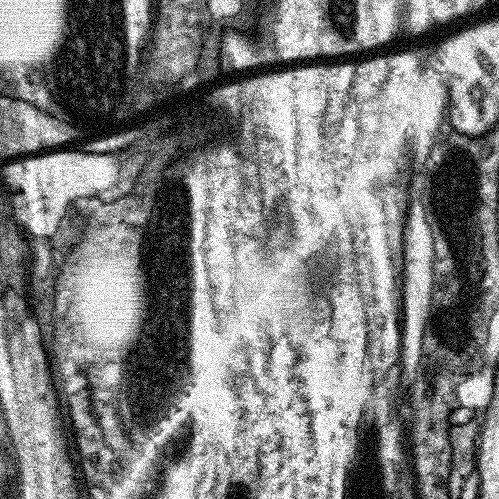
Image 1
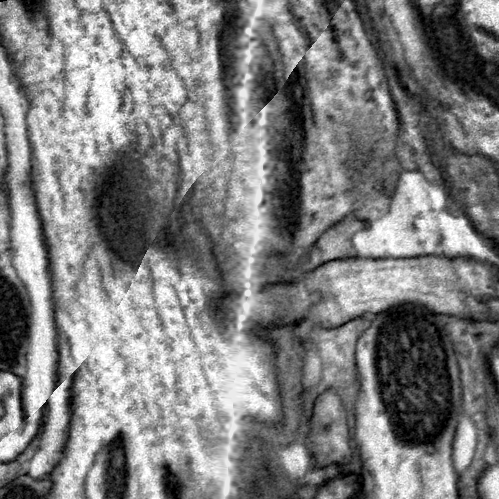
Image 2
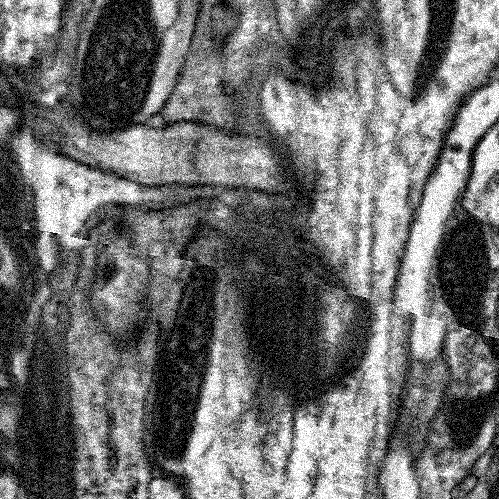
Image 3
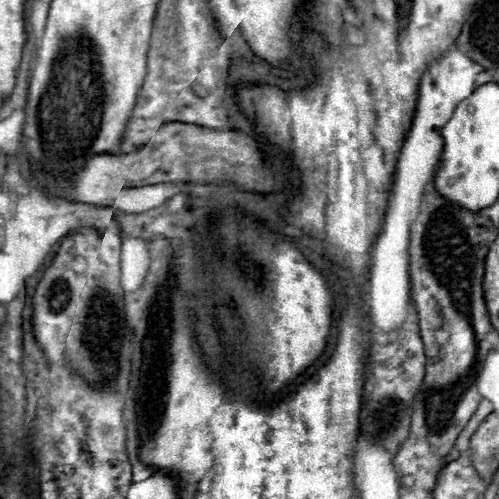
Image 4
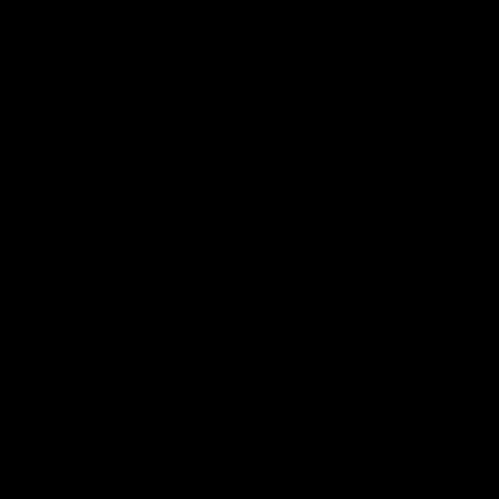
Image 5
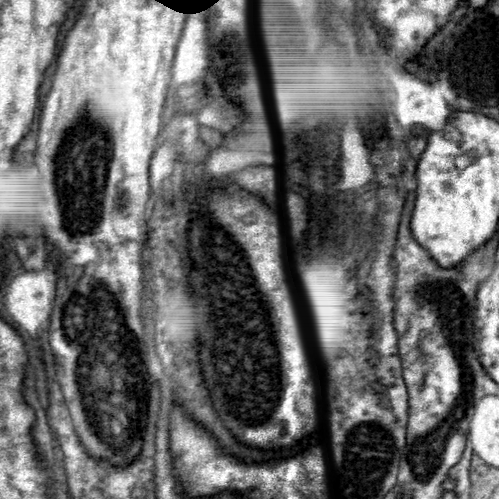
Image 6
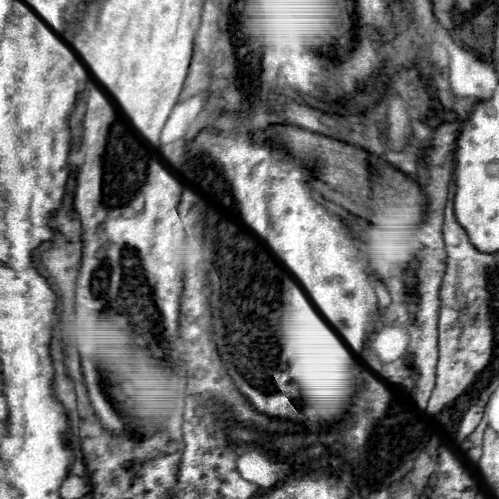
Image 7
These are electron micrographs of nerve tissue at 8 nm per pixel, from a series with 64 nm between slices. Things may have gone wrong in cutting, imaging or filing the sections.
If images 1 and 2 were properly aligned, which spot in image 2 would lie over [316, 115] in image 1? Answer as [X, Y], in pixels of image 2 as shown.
[159, 352]

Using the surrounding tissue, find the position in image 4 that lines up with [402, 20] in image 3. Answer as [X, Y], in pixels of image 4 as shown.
[363, 4]

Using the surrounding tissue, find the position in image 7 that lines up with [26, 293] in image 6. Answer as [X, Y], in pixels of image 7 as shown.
[59, 254]

